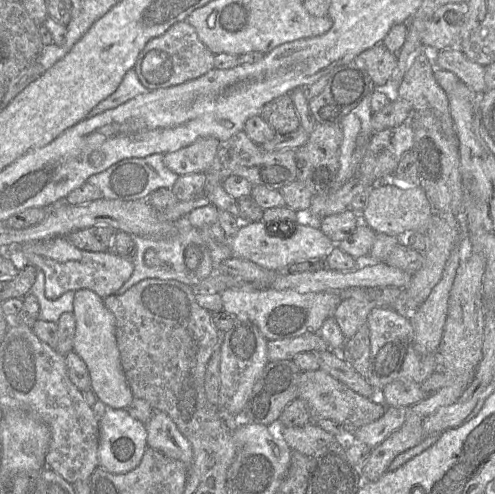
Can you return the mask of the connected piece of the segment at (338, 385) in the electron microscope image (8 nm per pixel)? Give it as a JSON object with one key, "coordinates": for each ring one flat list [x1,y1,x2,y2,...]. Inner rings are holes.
{"coordinates":[[321,369,302,372,298,385,298,397,308,403,313,413,313,419,329,419,352,425,356,429,381,418,387,407,385,404,379,404,367,397,359,395]]}

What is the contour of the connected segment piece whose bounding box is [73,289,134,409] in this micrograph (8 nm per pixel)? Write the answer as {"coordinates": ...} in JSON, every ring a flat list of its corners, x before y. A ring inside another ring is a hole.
{"coordinates":[[80,289,75,292,73,313,76,322,73,351,86,363,91,378,91,389,98,400,114,409,126,409,134,399,131,388,123,371,120,352,116,341,115,317,104,305,103,299,92,290]]}

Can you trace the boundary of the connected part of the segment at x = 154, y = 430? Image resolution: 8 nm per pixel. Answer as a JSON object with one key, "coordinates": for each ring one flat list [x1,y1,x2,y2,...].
{"coordinates":[[154,411,145,426,147,446,183,462,189,471,193,460,192,447,173,420,164,412]]}

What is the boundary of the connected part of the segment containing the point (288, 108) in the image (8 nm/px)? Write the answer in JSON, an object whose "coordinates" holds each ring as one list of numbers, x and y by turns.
{"coordinates":[[283,94,268,102,260,114,276,133,285,134,300,127,300,119,291,94]]}

